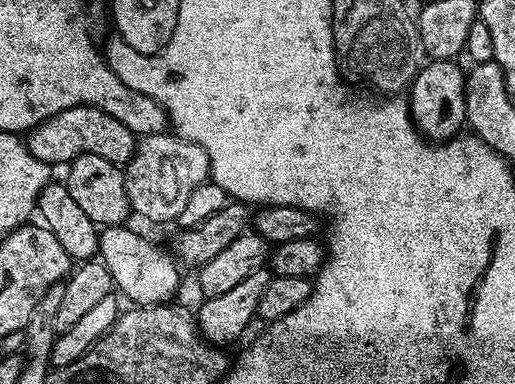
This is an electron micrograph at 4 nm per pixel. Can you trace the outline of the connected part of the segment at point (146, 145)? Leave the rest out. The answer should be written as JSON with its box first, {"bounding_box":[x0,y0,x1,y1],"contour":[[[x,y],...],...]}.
{"bounding_box":[124,132,210,223],"contour":[[[172,132],[144,135],[138,141],[131,160],[124,167],[124,172],[125,187],[132,213],[142,214],[143,217],[150,218],[153,222],[170,223],[179,216],[179,212],[183,212],[183,207],[187,204],[187,199],[191,197],[191,192],[195,192],[195,188],[202,186],[210,177],[207,152],[203,152],[199,144],[185,142]]]}

